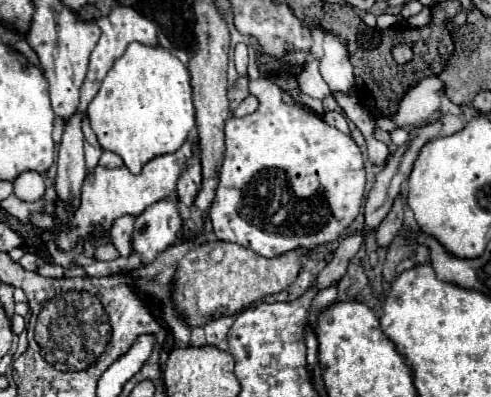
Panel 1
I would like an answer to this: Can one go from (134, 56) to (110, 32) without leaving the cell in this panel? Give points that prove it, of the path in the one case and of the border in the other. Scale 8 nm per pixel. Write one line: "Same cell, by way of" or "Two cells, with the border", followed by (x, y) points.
Two cells, with the border (103, 81), (111, 67), (113, 67), (113, 63), (123, 55), (131, 43), (143, 43), (143, 45), (150, 45), (151, 47), (160, 46)

